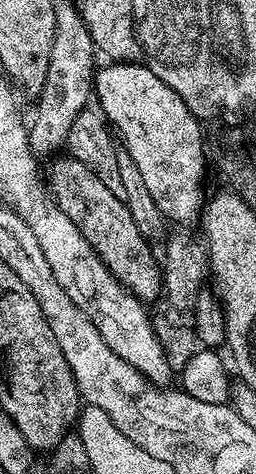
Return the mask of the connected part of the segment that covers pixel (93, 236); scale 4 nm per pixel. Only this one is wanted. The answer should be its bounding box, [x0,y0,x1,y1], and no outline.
[48,153,163,301]

